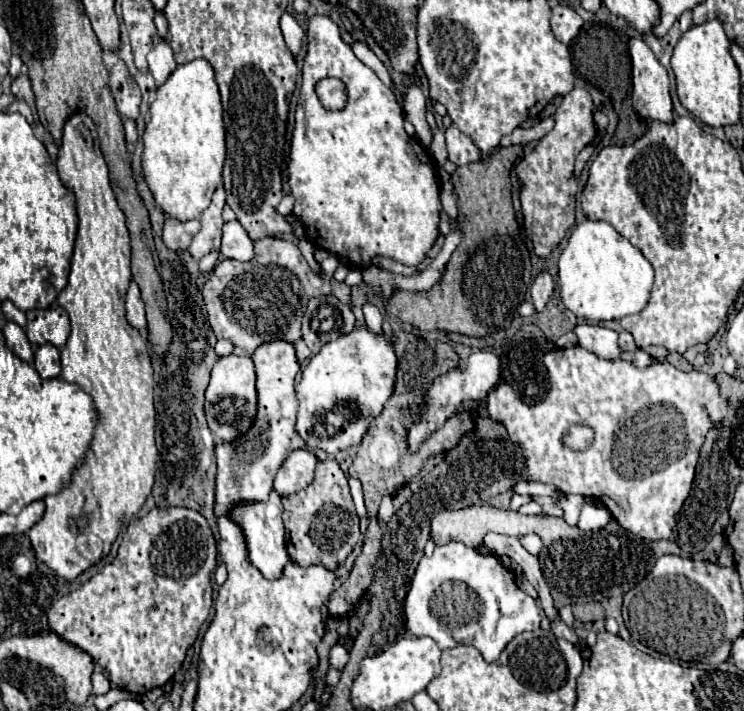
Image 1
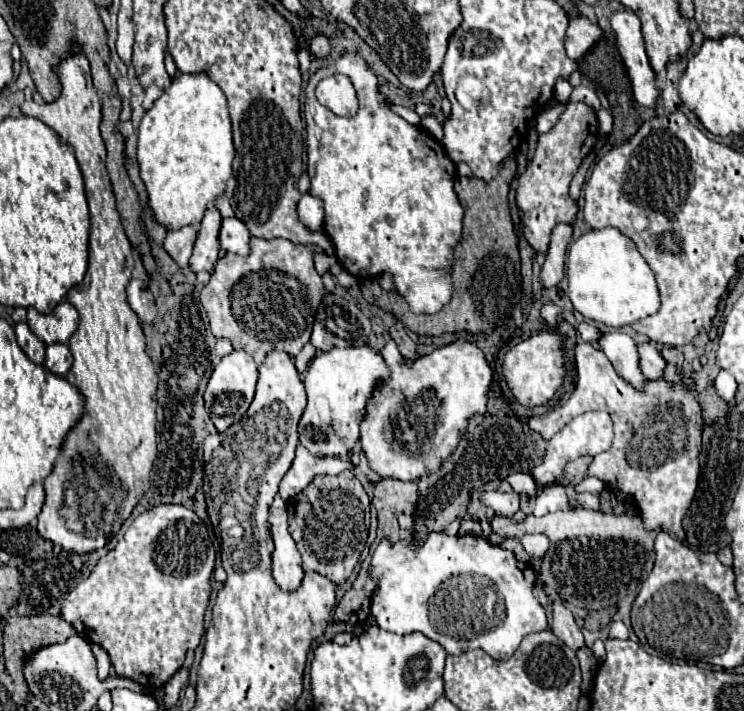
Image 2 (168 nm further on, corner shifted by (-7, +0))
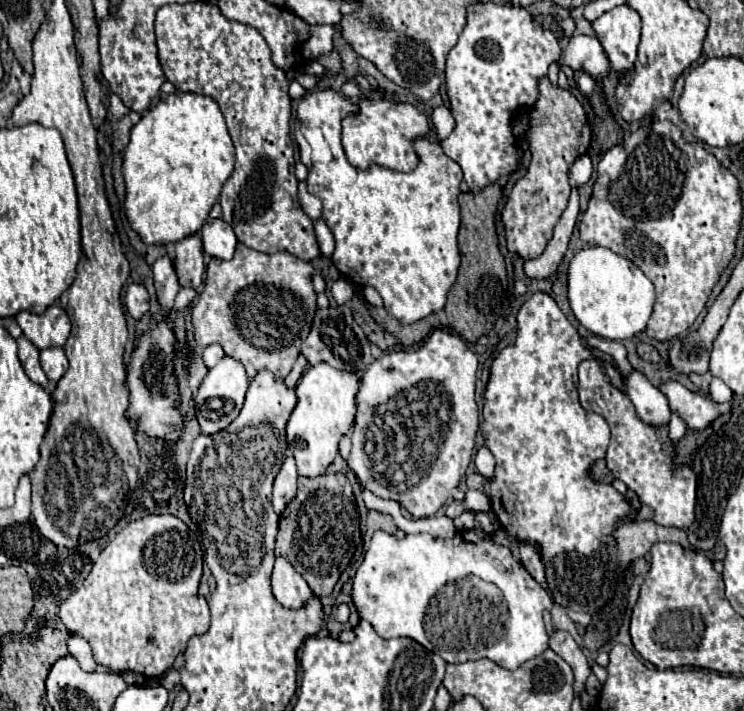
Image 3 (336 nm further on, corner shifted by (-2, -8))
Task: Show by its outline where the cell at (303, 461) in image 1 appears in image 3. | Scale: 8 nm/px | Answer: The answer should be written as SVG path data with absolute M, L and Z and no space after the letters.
M288 454L280 474L274 480L274 492L272 492L274 512L282 514L282 510L294 498L294 494L296 494L296 464L294 464L294 456Z

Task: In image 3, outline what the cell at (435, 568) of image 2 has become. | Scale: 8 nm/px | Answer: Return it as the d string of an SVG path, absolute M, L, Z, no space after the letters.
M382 530L374 532L362 566L354 576L352 598L360 618L368 620L378 636L412 638L446 662L488 658L502 668L516 670L522 662L548 648L548 632L542 622L542 612L552 608L550 596L526 572L526 568L514 560L508 548L492 544L486 530L458 532L450 540L434 538L430 534L406 534L398 540Z

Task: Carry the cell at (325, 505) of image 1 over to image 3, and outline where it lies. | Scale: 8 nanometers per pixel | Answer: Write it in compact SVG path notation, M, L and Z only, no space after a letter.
M322 474L316 478L298 478L298 494L280 514L276 556L284 556L308 582L316 596L330 596L340 574L350 564L356 546L362 542L360 516L354 492L344 474Z

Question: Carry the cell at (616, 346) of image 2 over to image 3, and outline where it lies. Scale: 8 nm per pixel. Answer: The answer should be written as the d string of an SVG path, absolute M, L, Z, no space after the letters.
M632 368L628 374L620 372L620 378L624 382L626 396L644 422L652 426L664 426L670 422L670 408L664 394L656 386L652 386L640 370Z

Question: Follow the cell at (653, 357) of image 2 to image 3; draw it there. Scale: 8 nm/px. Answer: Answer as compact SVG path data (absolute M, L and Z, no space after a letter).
M666 380L658 386L658 390L668 398L668 404L674 412L678 412L690 430L704 430L710 420L718 418L728 410L728 406L716 404L710 398L692 394L688 388L684 388L676 380Z

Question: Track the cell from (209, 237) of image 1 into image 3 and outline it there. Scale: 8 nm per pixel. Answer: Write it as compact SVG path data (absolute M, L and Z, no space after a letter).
M192 234L176 244L174 264L180 286L192 286L192 288L202 286L206 266L204 266L204 250L200 234Z

